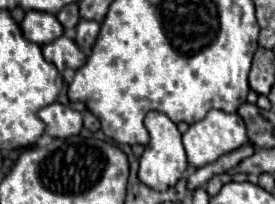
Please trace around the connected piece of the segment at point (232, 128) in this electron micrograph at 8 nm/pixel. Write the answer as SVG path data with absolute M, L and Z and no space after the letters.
M211 110L203 120L189 126L183 134L183 146L191 166L199 168L215 162L219 156L247 144L245 124L237 114Z

